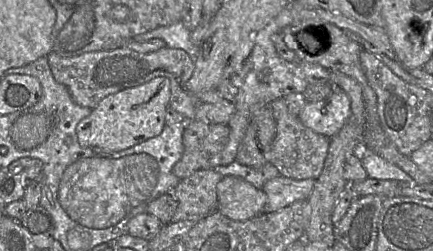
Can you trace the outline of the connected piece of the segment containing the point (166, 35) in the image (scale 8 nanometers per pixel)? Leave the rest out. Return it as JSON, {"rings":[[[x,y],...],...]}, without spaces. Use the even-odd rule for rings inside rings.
{"rings":[[[182,21],[169,26],[161,26],[134,37],[134,40],[138,42],[145,42],[152,39],[161,39],[168,47],[185,50],[194,61],[198,56],[199,44],[195,44],[191,40],[191,31],[184,26]]]}

